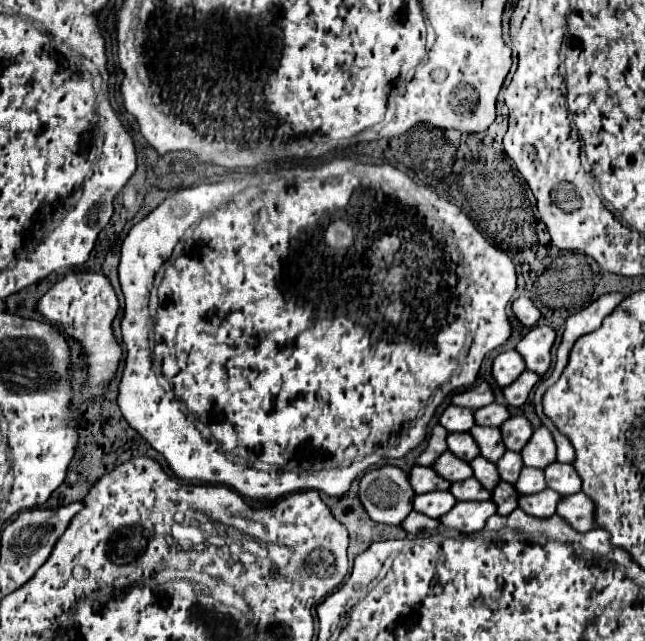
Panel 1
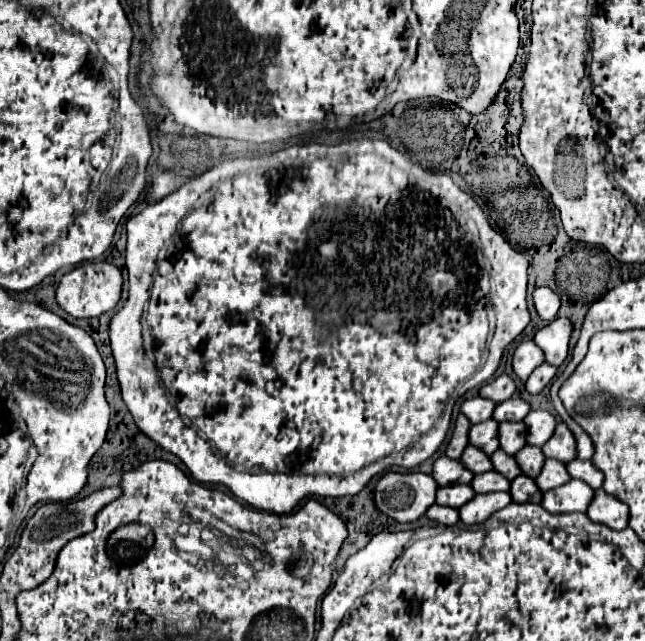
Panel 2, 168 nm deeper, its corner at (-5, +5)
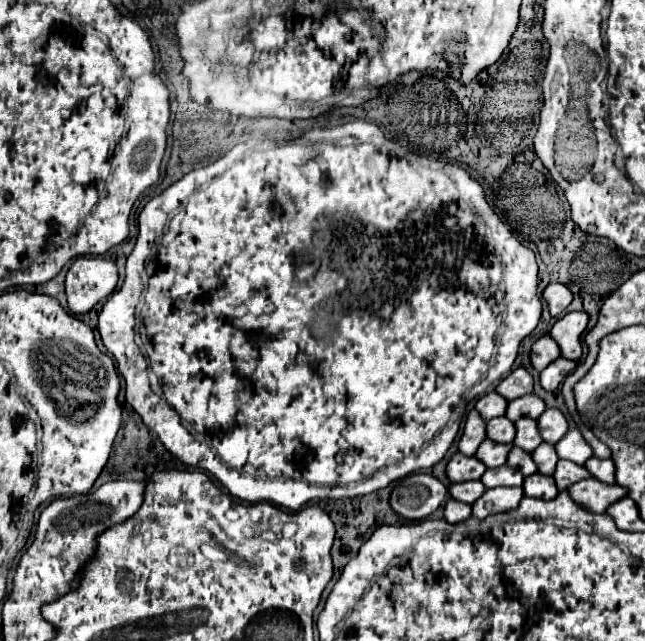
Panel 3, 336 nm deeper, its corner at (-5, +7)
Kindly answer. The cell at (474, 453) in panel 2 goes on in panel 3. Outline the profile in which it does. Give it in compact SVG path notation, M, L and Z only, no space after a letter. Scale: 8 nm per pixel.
M486 438L476 452L476 458L480 458L488 468L498 468L498 466L506 464L508 452L512 446L514 444L498 444L498 442Z

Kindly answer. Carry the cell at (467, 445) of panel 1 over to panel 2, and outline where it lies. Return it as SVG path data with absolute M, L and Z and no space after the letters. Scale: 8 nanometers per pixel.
M486 420L482 424L474 424L468 432L468 442L488 456L498 450L498 424L494 420Z

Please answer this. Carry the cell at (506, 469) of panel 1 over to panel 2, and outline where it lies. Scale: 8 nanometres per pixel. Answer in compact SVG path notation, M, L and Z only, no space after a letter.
M528 444L522 450L518 450L518 454L514 454L514 458L516 458L518 466L522 468L522 474L530 476L530 478L538 476L538 470L542 468L542 462L546 460L538 446L528 446Z

